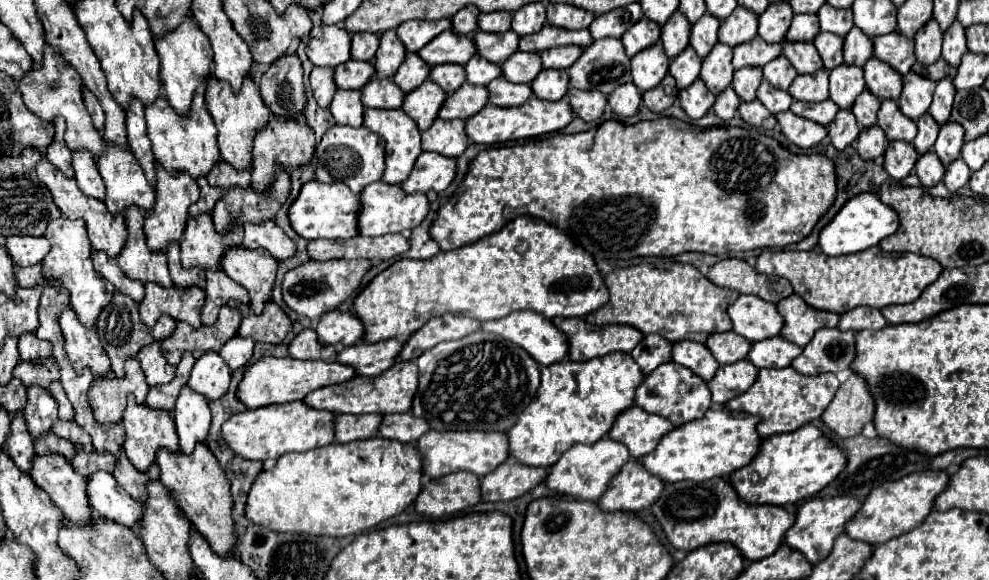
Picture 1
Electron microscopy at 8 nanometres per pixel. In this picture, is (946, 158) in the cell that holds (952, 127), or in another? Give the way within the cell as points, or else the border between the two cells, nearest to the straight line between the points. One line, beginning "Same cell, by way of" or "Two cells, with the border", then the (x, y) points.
Same cell, by way of (941, 141), (944, 156)

